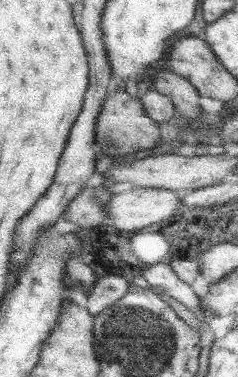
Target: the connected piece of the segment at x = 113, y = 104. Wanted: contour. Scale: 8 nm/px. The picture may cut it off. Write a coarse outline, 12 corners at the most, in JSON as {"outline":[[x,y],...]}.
{"outline":[[124,86],[106,98],[96,150],[128,156],[154,148],[160,128]]}

